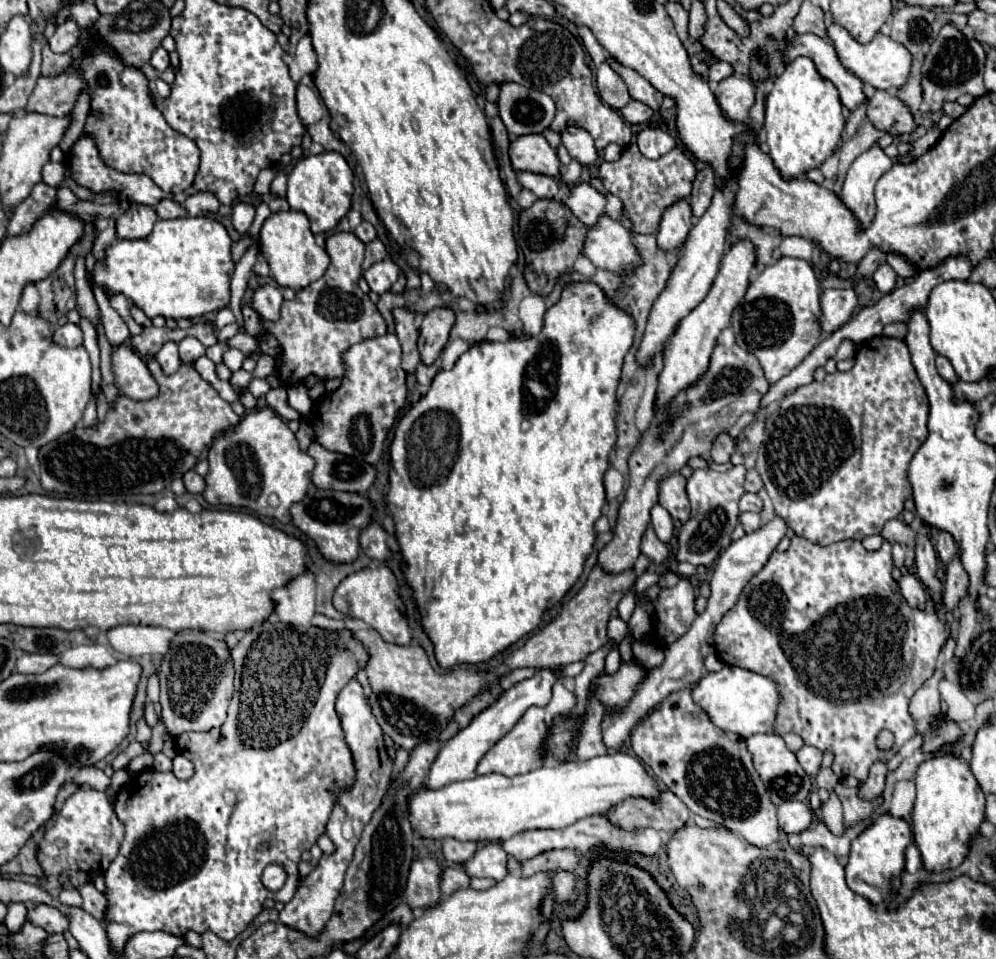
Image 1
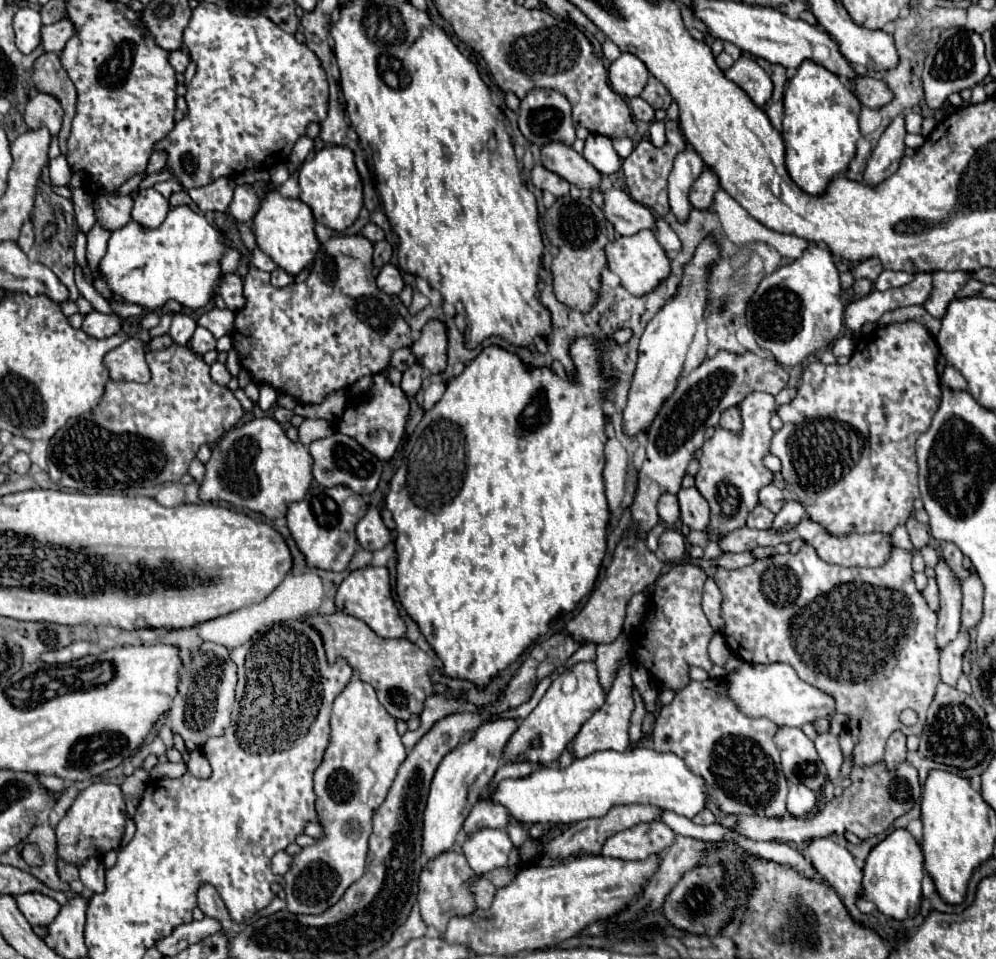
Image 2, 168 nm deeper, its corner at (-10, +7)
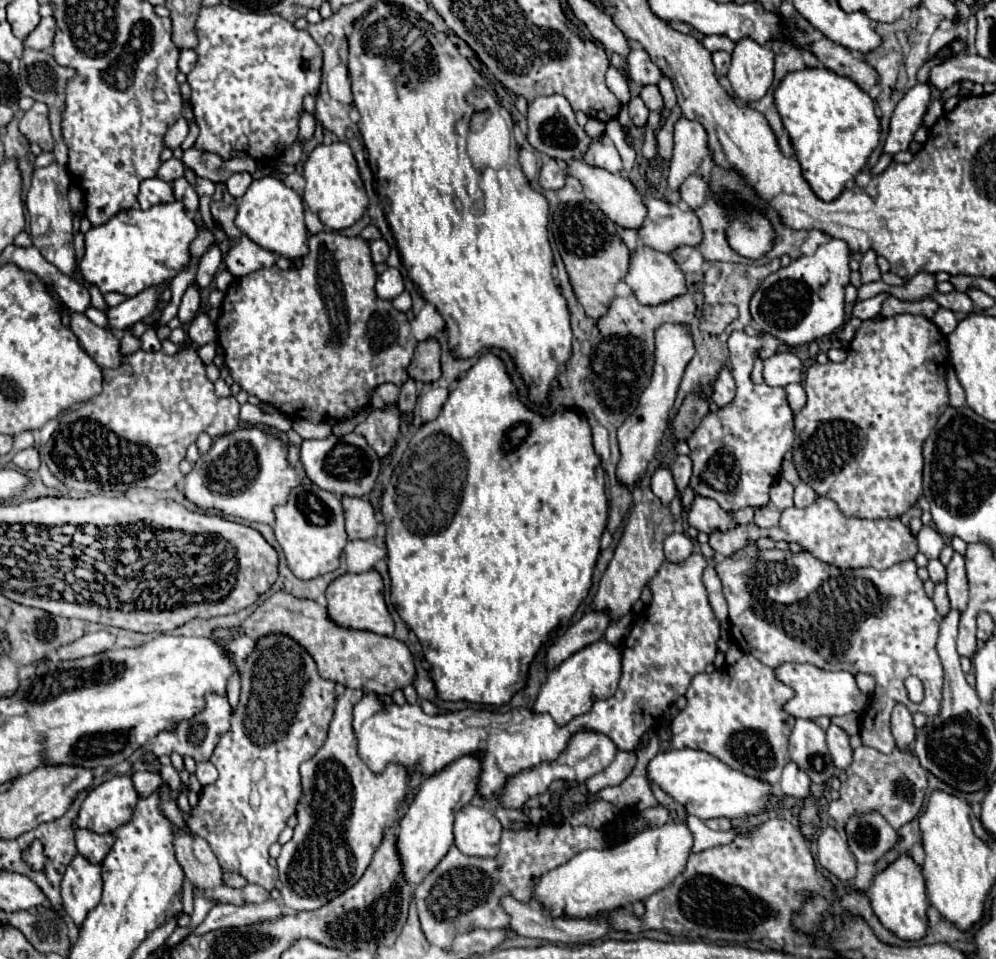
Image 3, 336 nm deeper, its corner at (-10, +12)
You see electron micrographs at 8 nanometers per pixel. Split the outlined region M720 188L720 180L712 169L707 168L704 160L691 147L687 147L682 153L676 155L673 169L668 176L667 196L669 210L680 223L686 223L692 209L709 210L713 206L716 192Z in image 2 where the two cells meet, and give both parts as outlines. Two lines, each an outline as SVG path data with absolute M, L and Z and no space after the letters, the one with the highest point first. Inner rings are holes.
M691 147L676 155L668 176L667 196L669 210L680 223L686 223L690 217L693 208L688 195L692 184L705 168L704 160Z
M706 167L690 189L688 198L692 208L709 210L714 205L713 201L719 189L721 188L718 176L712 169Z

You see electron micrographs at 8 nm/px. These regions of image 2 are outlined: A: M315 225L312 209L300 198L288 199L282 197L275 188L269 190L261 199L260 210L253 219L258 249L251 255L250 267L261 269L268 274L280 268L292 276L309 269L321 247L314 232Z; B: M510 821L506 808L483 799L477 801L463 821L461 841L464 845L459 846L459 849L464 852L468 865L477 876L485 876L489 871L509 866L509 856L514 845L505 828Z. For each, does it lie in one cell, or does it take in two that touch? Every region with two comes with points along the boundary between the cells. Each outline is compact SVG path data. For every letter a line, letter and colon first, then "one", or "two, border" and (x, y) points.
A: two, border (258, 249), (264, 252), (277, 267)
B: two, border (504, 829), (481, 828), (469, 836), (462, 837)

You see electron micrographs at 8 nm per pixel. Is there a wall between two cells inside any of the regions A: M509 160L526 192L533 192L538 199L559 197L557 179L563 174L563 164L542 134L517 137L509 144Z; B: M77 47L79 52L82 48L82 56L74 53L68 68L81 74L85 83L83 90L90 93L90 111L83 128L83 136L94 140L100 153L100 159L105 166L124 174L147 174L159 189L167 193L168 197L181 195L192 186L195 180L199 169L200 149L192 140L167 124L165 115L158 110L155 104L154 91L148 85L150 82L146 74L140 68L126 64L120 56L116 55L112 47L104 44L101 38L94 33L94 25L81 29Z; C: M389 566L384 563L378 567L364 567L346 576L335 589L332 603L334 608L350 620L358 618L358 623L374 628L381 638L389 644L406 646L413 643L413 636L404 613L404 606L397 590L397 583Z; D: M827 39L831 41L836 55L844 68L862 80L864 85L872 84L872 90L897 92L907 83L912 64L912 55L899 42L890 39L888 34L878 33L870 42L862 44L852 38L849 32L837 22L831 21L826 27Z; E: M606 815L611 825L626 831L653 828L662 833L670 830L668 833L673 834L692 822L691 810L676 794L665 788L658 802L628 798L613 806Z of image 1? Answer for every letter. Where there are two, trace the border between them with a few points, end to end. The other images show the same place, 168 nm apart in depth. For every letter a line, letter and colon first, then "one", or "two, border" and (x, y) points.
A: two, border (517, 171), (533, 171), (550, 175), (556, 179)
B: one
C: one
D: one
E: one

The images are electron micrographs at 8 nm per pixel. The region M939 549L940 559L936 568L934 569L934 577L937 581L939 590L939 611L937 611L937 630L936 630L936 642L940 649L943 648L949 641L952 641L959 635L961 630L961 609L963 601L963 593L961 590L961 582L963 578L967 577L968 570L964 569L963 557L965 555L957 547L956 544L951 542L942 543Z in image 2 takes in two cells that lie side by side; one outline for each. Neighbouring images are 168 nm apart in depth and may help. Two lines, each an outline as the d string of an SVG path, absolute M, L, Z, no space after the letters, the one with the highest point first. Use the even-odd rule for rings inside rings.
M945 542L942 543L941 547L944 547L944 549L942 551L941 548L939 549L940 557L954 570L954 574L958 577L958 582L962 582L963 578L967 577L968 574L968 570L962 567L962 560L965 555L954 543Z
M939 559L934 569L939 590L939 611L937 611L936 642L940 649L959 635L961 630L961 609L963 593L961 582L946 561Z

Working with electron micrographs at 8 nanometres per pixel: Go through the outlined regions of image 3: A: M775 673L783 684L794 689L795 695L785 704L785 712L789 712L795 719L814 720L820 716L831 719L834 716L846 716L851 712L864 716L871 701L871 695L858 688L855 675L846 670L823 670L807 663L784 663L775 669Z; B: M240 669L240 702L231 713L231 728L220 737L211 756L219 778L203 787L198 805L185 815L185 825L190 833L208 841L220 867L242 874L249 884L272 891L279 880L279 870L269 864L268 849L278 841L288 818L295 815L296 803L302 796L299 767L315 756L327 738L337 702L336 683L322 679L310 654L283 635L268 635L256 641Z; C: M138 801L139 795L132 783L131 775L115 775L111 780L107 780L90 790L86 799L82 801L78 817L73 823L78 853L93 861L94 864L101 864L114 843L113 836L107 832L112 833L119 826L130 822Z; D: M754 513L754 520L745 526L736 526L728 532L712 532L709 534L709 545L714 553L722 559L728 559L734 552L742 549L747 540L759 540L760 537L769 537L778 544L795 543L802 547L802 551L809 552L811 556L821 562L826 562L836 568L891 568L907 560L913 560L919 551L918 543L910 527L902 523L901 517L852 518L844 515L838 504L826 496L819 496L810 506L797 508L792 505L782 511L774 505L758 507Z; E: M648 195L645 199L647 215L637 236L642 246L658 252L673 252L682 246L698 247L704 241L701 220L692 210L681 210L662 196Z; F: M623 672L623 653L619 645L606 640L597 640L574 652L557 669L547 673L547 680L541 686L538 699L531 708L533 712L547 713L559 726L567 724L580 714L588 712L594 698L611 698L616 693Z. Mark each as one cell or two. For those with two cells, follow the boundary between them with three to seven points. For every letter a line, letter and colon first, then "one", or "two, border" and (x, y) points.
A: one
B: one
C: two, border (75, 829), (83, 827), (106, 834)
D: two, border (781, 511), (778, 522), (769, 528), (758, 527), (752, 524)
E: one
F: one

